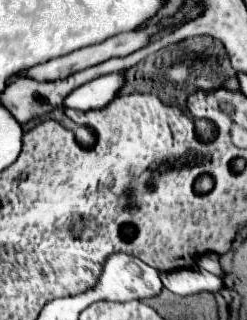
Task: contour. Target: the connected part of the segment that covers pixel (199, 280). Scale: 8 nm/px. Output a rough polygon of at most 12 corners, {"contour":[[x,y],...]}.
{"contour":[[204,268],[160,274],[174,294],[218,292],[224,282]]}

